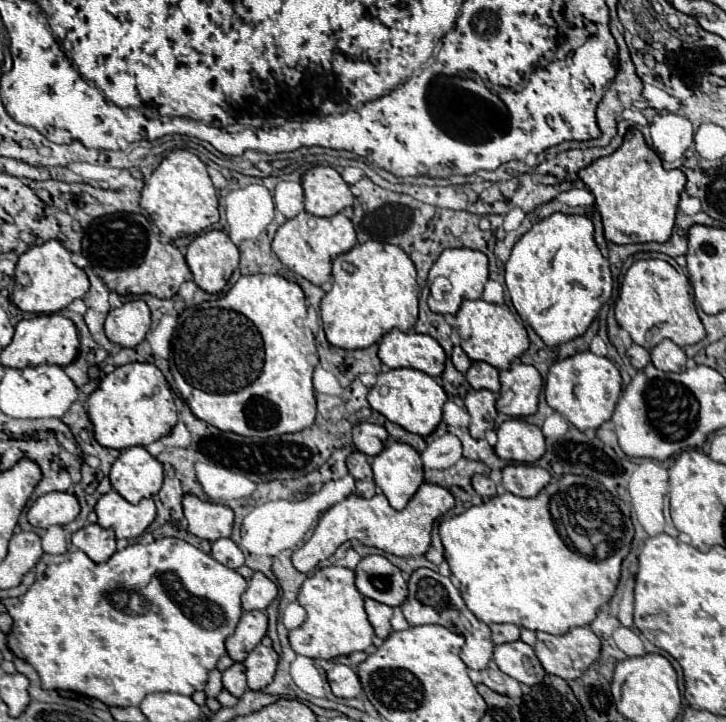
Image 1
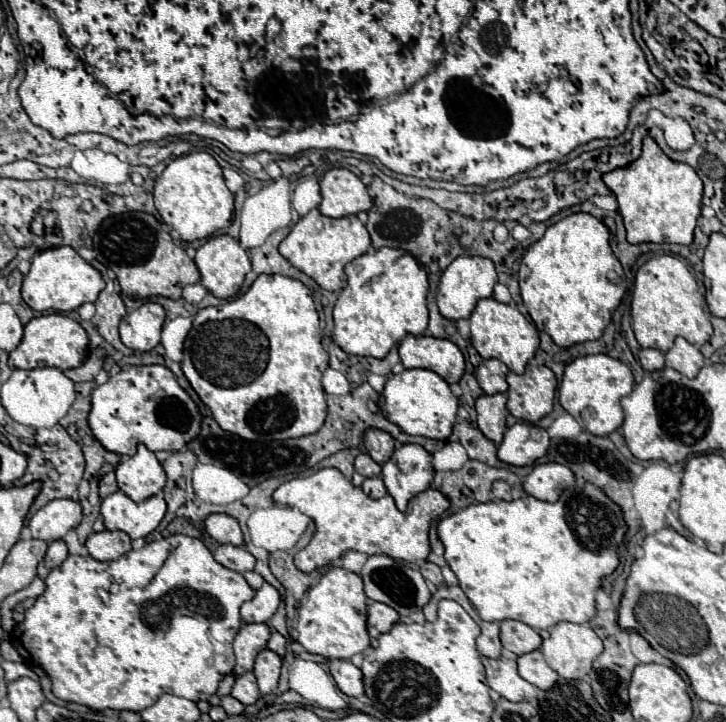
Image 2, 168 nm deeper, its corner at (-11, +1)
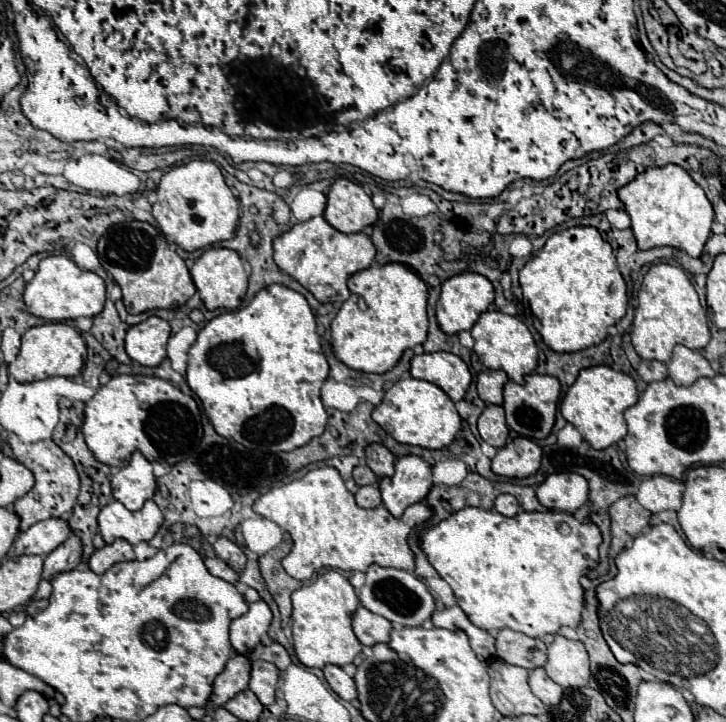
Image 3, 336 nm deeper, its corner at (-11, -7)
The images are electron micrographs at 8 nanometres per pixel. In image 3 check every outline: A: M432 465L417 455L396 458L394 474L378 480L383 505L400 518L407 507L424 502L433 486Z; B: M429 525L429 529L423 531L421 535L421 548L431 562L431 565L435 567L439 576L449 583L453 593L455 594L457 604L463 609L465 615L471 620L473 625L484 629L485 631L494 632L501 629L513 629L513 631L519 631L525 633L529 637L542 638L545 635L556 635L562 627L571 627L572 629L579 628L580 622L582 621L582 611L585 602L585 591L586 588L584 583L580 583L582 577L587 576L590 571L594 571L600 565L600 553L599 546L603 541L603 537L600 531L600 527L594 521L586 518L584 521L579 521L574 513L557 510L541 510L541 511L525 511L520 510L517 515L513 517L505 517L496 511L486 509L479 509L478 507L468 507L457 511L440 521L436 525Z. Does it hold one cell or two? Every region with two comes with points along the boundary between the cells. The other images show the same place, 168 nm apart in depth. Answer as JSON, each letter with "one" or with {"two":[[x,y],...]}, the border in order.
{"A":"one","B":"one"}

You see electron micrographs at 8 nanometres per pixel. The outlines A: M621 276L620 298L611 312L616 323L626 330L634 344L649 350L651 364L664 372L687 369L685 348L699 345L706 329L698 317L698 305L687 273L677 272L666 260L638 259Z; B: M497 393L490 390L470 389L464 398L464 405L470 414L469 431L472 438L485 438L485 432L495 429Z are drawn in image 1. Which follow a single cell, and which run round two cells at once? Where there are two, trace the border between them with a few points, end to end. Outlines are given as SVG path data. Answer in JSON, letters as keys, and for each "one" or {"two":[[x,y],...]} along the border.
{"A":{"two":[[684,349],[671,339],[664,338],[649,351]]},"B":"one"}

